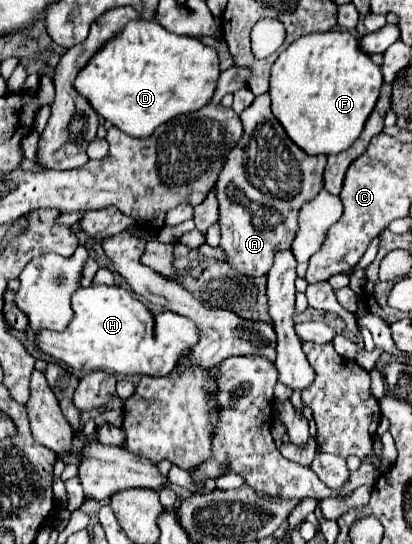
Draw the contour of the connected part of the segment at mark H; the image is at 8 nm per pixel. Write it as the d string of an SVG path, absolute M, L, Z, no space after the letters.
M91 285L75 291L73 311L75 317L65 331L39 331L35 335L35 345L45 355L67 363L71 369L101 369L117 375L169 375L185 347L193 349L199 341L195 323L171 311L155 315L153 335L153 313L131 291L117 285Z

